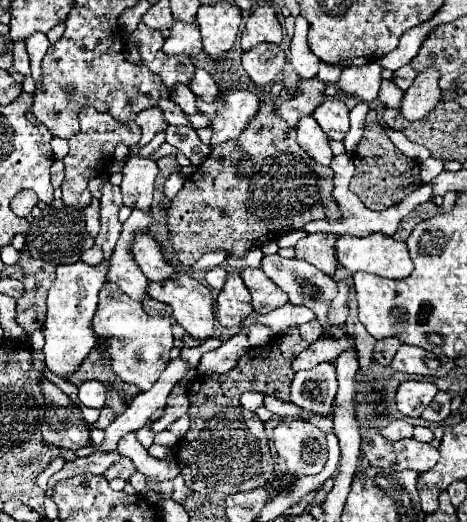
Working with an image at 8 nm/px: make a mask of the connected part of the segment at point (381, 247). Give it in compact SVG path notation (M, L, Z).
M370 234L368 238L352 238L352 236L340 236L336 240L336 258L338 264L346 268L350 276L356 272L370 272L382 278L406 278L412 272L412 262L408 256L408 248L404 242L396 242L390 236L384 234Z

